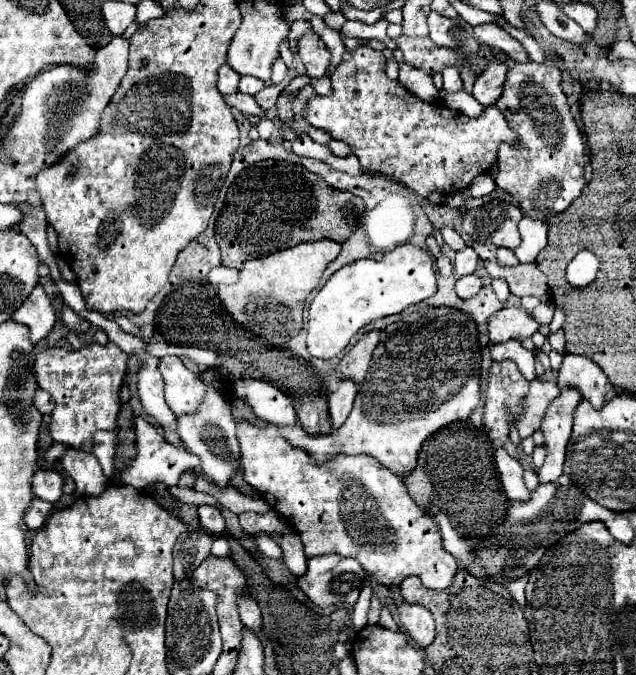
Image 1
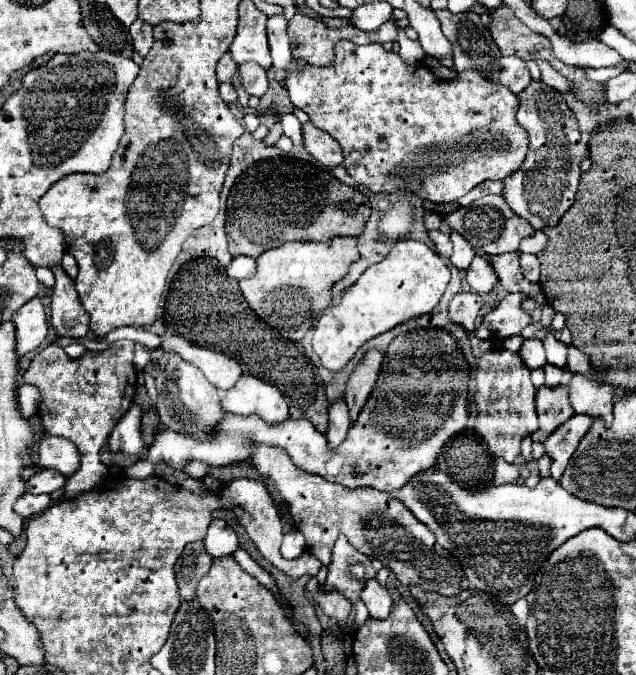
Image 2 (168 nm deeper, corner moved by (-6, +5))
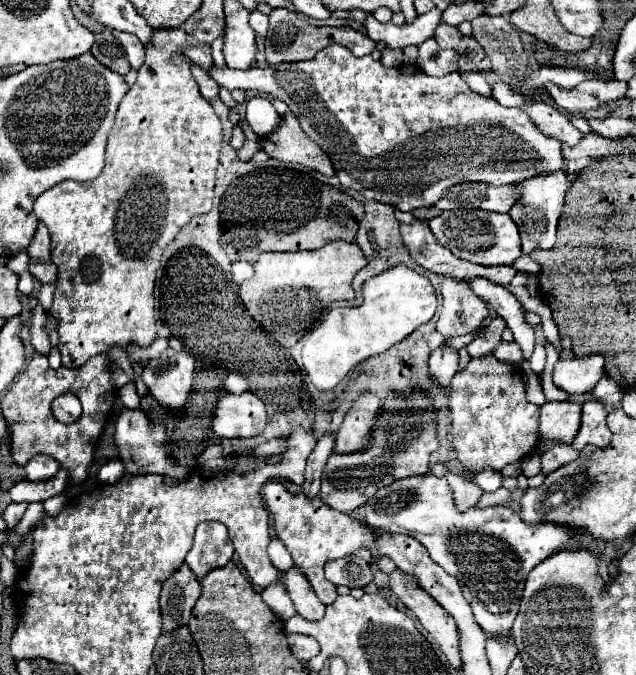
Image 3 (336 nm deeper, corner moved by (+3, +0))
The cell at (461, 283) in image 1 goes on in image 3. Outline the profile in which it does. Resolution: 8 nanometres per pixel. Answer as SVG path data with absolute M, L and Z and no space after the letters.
M441 343L441 347L431 351L429 367L431 367L431 373L437 379L437 385L447 387L451 383L451 377L459 369L459 353L457 353L457 349L449 349L445 343Z

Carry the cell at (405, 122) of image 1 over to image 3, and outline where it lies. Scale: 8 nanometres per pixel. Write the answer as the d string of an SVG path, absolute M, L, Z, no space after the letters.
M333 43L321 49L311 61L243 71L213 67L211 77L229 91L255 89L285 101L297 115L307 137L329 155L343 189L355 189L363 197L389 203L399 211L433 207L445 191L465 181L509 185L545 171L567 169L557 139L543 135L521 109L503 107L495 97L483 97L471 91L457 71L443 77L429 77L415 65L383 67L371 55L355 57L343 45Z

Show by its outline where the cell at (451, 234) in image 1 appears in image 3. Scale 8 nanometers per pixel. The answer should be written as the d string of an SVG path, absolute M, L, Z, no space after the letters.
M443 275L441 297L443 309L437 319L437 331L445 339L465 335L483 327L483 319L489 315L487 303L481 301L463 279Z

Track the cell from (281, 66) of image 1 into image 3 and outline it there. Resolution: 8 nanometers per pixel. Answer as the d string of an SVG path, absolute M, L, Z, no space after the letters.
M253 11L251 13L251 27L255 29L257 37L265 39L265 33L267 33L267 27L269 27L269 17L263 15L261 11Z

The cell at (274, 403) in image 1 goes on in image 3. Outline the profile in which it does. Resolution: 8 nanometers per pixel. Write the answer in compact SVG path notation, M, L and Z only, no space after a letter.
M227 393L223 395L213 413L213 433L217 437L255 437L267 425L265 403L253 393Z

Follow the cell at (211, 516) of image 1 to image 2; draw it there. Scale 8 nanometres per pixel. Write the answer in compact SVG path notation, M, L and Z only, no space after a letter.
M212 520L204 538L204 550L212 558L230 556L238 550L238 536L224 520Z

